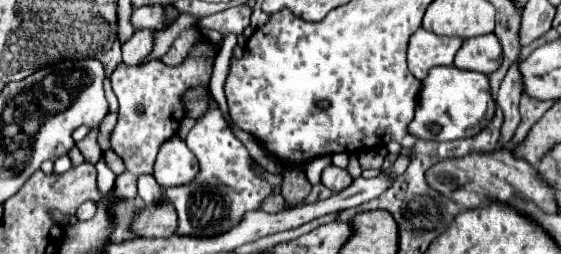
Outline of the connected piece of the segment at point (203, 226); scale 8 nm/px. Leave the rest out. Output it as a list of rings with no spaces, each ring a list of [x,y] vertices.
[[[220,110],[206,112],[186,136],[186,144],[198,158],[200,170],[192,182],[166,188],[166,198],[178,212],[176,234],[218,236],[220,232],[228,232],[228,228],[234,228],[244,218],[244,212],[260,210],[262,200],[272,194],[274,186],[254,172],[254,160],[234,136]]]

